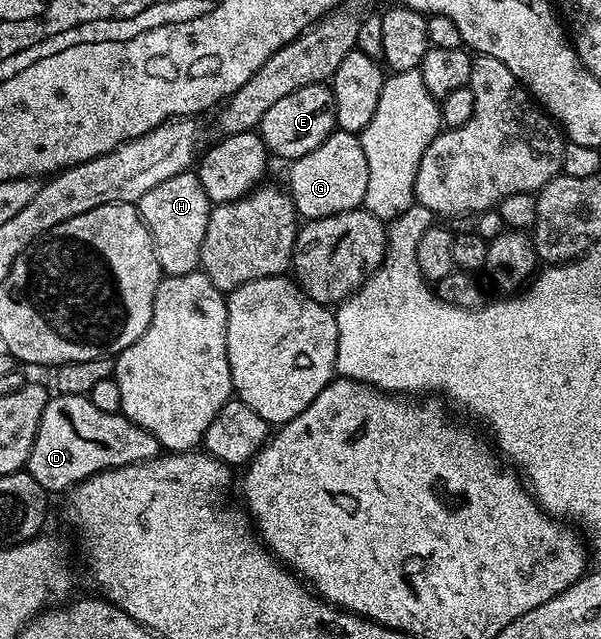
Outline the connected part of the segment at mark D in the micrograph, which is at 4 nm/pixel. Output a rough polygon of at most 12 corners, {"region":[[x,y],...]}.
{"region":[[55,393],[28,472],[47,492],[159,457],[156,436]]}

